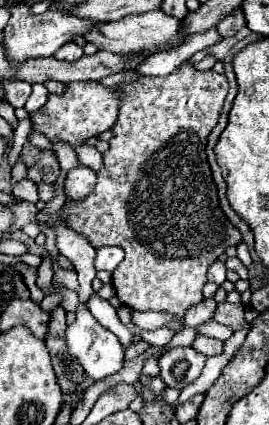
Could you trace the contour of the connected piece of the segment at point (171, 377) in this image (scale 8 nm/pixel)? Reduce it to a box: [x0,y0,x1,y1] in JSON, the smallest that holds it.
[158,347,206,389]

